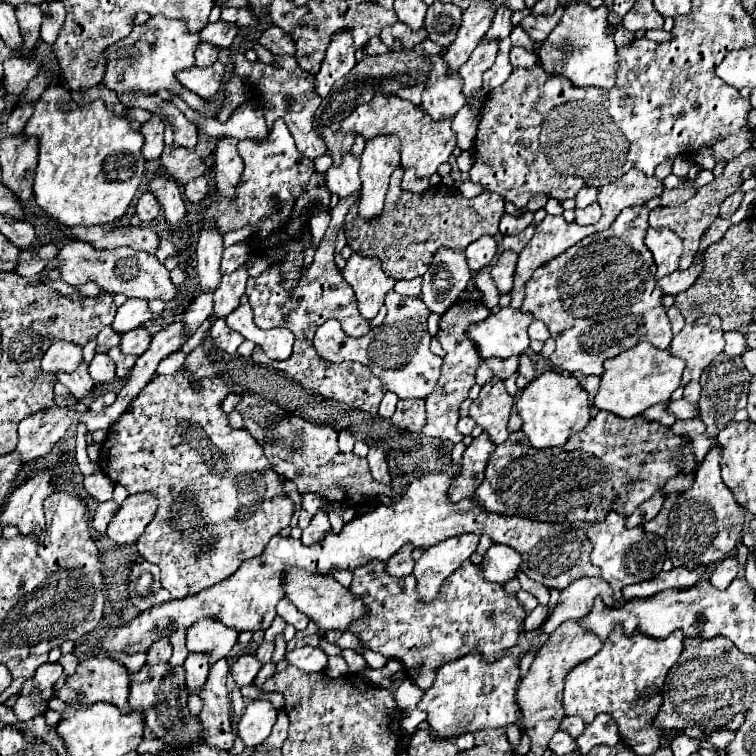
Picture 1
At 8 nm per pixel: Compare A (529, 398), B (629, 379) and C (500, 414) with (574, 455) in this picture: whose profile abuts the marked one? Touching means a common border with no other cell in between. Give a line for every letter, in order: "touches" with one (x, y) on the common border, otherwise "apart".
A: touches (559, 445)
B: touches (617, 415)
C: touches (505, 439)

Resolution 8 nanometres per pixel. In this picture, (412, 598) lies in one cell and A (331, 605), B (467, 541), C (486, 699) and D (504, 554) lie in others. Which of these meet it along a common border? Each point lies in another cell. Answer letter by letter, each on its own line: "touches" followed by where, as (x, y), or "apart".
A: touches (362, 603)
B: touches (439, 587)
C: touches (464, 656)
D: touches (486, 579)

